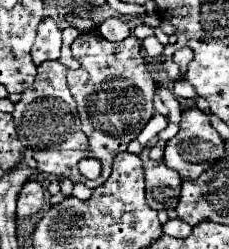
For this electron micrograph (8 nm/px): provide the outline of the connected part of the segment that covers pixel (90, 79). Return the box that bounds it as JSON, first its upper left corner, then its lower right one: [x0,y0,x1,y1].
[33,31,155,189]

